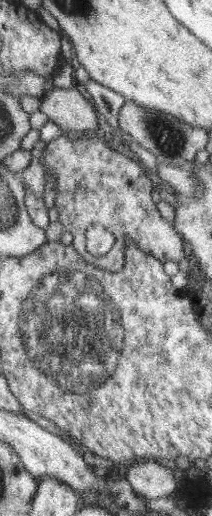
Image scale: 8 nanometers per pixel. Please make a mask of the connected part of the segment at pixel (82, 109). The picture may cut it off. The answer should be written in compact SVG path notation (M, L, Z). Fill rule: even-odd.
M75 87L48 90L41 99L41 111L64 132L74 135L98 130L98 113Z

